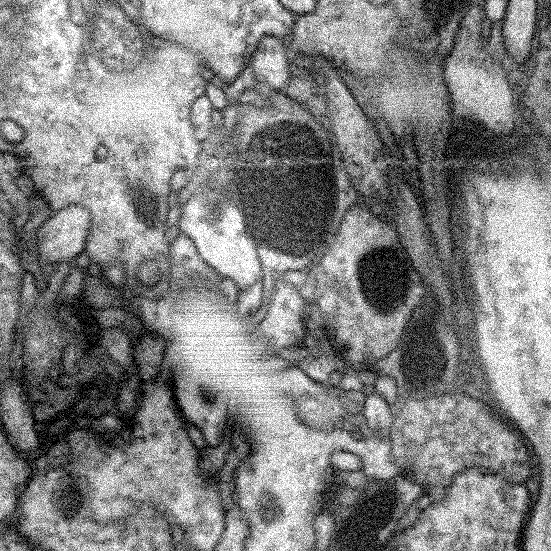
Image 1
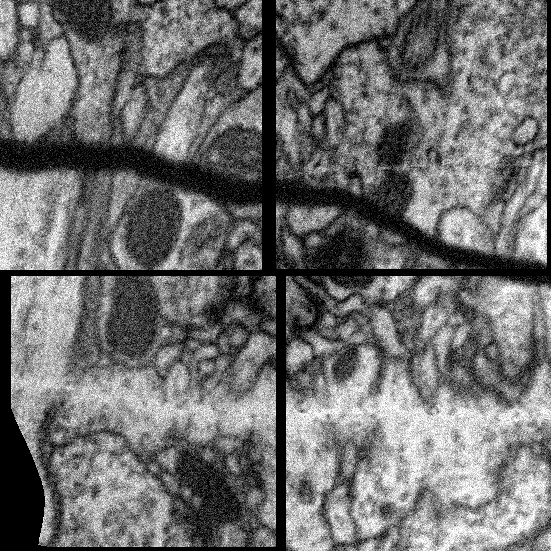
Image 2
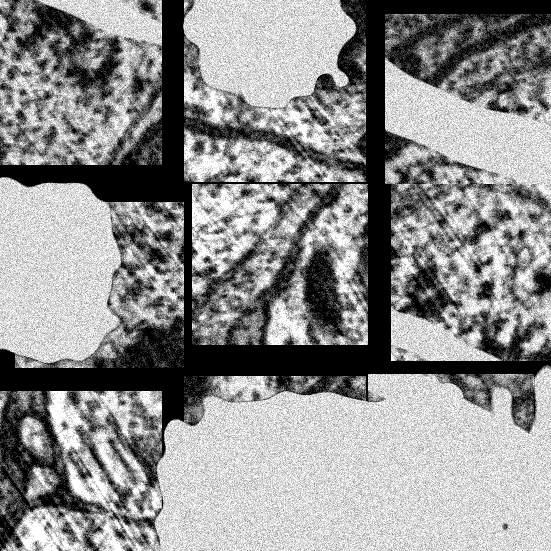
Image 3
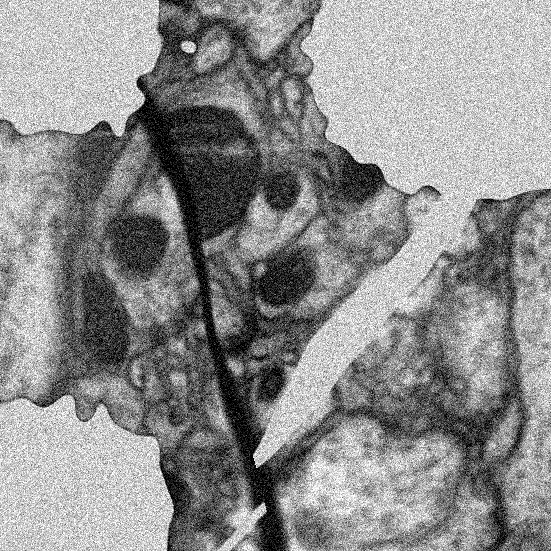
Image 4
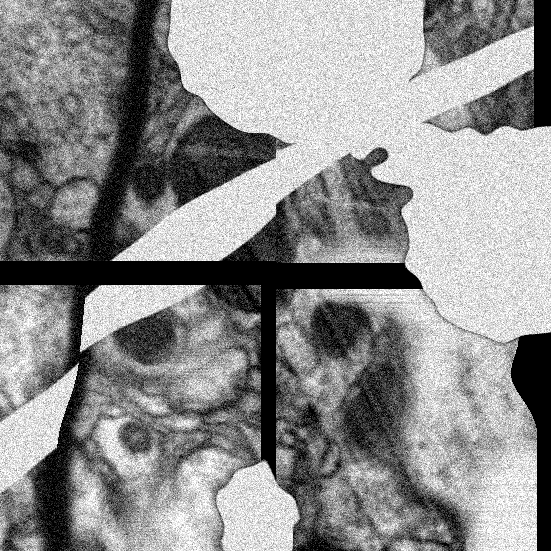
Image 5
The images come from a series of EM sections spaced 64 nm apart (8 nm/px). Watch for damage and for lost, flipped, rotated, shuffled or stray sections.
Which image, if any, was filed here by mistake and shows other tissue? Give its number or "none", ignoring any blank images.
3

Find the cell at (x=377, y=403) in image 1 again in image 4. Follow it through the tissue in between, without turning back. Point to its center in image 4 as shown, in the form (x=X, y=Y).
(x=153, y=391)

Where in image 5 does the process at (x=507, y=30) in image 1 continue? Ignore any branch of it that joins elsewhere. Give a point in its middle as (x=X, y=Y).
(x=482, y=7)

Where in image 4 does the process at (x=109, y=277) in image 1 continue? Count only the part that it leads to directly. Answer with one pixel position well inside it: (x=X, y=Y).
(x=379, y=251)

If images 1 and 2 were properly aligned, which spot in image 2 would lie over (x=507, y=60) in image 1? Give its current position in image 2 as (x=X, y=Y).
(x=15, y=73)

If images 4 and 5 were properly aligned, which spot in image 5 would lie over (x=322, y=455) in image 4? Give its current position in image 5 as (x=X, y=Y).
(x=93, y=489)

